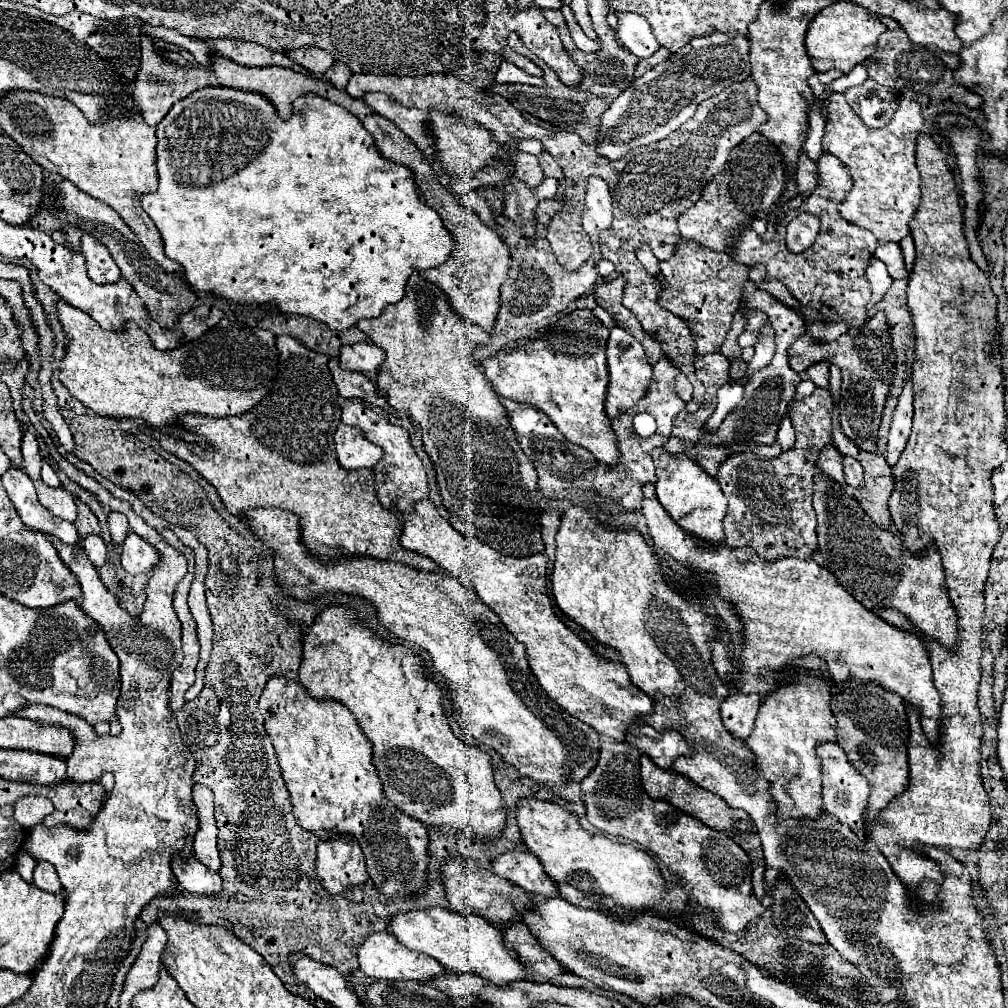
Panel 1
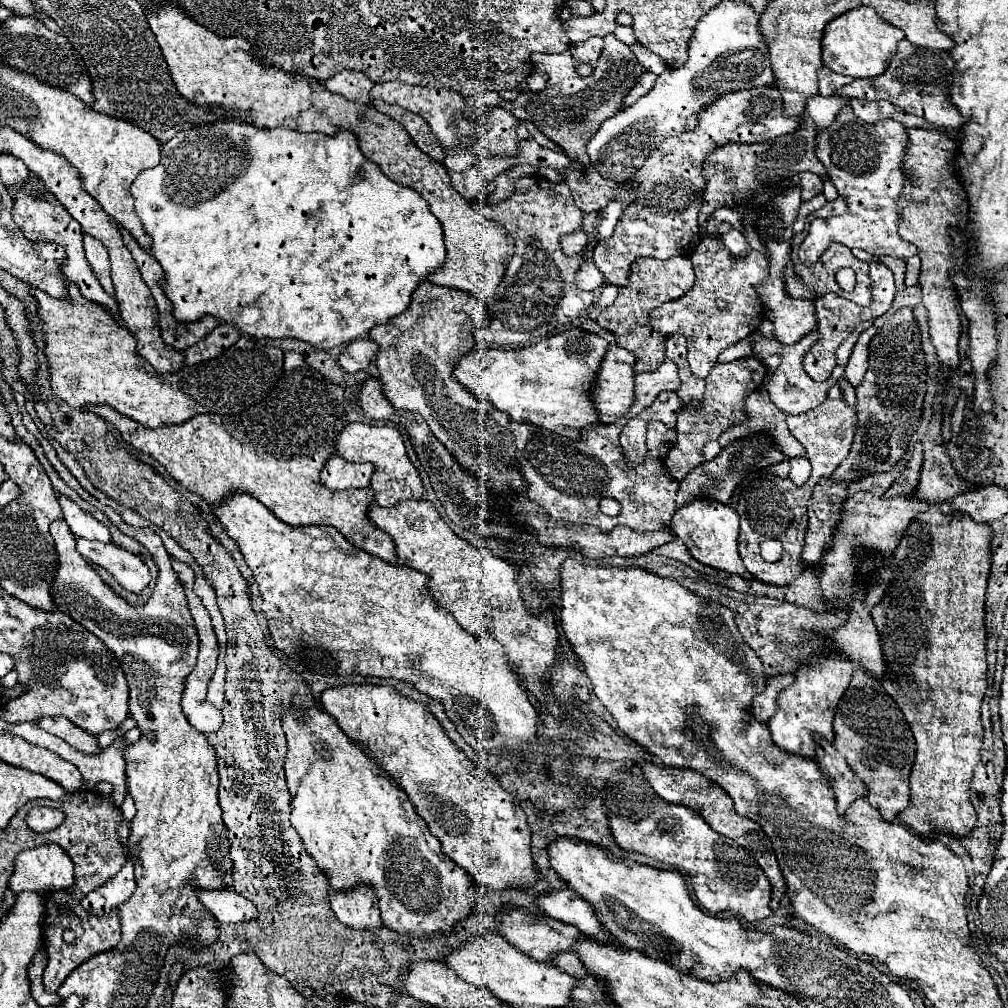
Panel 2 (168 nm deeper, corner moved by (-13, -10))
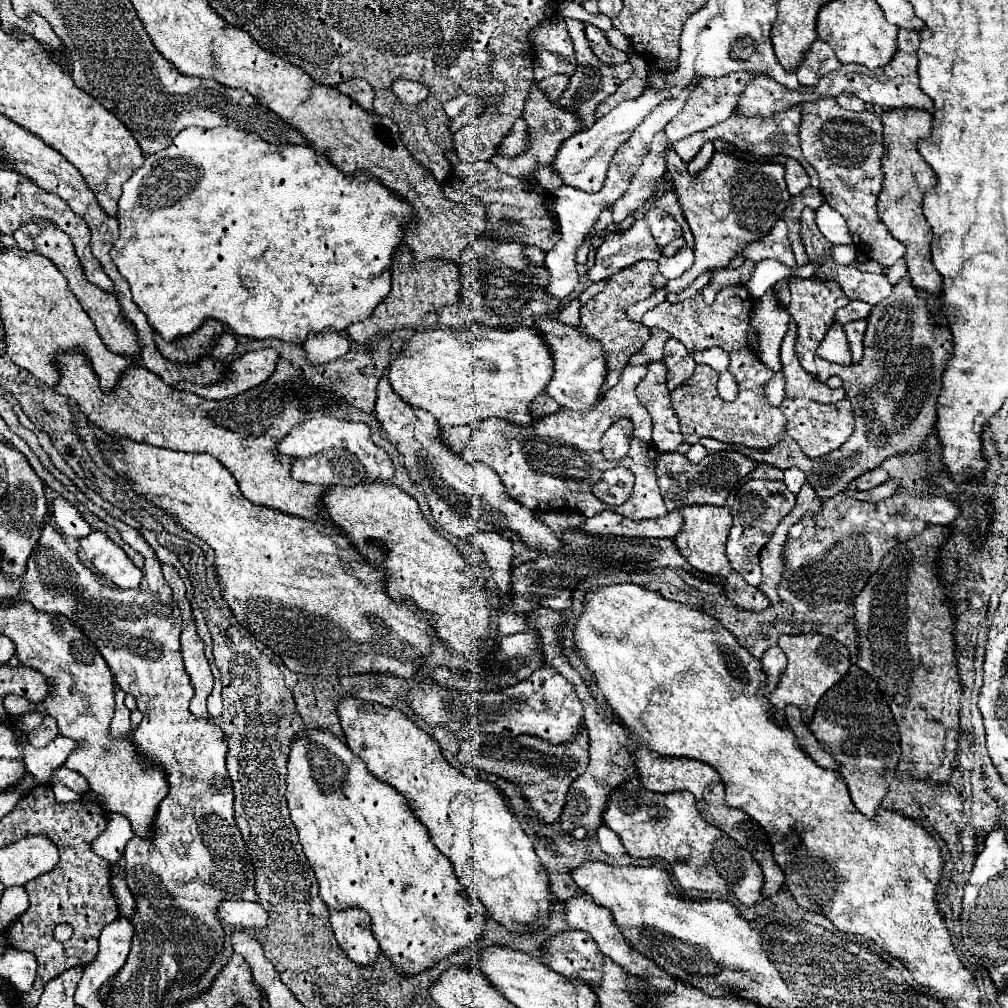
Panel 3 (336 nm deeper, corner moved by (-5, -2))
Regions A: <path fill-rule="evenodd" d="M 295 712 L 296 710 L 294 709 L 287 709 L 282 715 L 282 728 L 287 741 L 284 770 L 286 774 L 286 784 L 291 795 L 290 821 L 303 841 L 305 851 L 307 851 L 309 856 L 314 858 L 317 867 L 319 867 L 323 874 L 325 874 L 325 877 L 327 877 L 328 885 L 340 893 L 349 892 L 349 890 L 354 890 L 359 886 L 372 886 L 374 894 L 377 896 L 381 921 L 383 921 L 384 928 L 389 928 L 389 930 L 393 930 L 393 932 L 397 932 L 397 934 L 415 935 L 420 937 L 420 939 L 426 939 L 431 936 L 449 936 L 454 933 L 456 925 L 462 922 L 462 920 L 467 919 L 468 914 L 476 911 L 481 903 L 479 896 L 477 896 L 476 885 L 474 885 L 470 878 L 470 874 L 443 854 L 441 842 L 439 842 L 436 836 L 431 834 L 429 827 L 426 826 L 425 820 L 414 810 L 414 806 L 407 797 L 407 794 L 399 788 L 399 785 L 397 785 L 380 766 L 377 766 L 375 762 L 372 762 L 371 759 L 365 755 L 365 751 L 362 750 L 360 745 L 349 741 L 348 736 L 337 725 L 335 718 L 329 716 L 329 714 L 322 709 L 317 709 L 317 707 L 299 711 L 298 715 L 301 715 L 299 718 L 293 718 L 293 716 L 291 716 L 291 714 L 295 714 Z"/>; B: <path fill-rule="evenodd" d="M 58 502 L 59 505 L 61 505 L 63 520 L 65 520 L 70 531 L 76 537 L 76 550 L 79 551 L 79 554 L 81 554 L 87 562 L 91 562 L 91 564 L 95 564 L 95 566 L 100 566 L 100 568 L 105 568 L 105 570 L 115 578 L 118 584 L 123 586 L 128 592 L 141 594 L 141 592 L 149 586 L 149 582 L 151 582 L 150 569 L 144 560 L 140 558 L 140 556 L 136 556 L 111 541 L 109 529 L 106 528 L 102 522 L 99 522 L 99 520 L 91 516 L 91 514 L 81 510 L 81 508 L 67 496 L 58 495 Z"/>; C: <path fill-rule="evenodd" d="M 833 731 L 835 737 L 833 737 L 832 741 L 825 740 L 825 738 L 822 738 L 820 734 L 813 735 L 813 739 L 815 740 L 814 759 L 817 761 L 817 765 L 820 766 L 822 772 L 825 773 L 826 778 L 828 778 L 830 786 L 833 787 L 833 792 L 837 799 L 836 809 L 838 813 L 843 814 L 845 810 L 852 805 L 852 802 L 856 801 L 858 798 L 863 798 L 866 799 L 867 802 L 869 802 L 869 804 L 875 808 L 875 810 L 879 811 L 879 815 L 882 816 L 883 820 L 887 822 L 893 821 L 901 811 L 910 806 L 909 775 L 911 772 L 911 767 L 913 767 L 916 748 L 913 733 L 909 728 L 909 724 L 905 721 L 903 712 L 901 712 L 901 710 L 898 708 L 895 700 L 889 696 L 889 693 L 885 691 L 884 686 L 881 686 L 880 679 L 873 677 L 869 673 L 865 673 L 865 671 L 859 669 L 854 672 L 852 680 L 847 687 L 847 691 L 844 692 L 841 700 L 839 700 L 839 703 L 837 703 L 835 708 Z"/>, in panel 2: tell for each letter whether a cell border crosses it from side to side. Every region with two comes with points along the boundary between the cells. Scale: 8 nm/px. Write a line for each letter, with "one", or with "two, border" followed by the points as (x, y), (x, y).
A: one
B: two, border (76, 537), (97, 539), (103, 542), (110, 541)
C: two, border (832, 741), (831, 744), (843, 756), (848, 767), (864, 783), (867, 791), (866, 798)

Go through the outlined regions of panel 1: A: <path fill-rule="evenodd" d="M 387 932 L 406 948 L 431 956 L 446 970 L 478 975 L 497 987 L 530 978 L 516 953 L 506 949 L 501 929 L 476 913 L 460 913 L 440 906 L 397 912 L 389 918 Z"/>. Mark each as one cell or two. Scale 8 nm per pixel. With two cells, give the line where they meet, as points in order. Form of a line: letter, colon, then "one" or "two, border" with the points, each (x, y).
A: one

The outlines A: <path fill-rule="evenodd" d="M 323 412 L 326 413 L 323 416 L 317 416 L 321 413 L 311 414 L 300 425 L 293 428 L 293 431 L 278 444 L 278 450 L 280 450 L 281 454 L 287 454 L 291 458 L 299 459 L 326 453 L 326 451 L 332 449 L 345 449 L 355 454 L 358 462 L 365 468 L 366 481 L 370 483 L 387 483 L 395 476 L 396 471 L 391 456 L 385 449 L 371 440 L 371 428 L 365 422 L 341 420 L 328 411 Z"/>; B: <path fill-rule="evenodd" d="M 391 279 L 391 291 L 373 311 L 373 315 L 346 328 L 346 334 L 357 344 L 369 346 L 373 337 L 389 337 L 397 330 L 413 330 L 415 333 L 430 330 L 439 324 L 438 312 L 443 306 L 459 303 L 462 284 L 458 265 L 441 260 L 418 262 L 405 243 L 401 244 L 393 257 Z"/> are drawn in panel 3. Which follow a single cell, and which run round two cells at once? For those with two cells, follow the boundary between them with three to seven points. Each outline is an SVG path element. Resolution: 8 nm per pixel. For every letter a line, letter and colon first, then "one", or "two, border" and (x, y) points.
A: one
B: one

